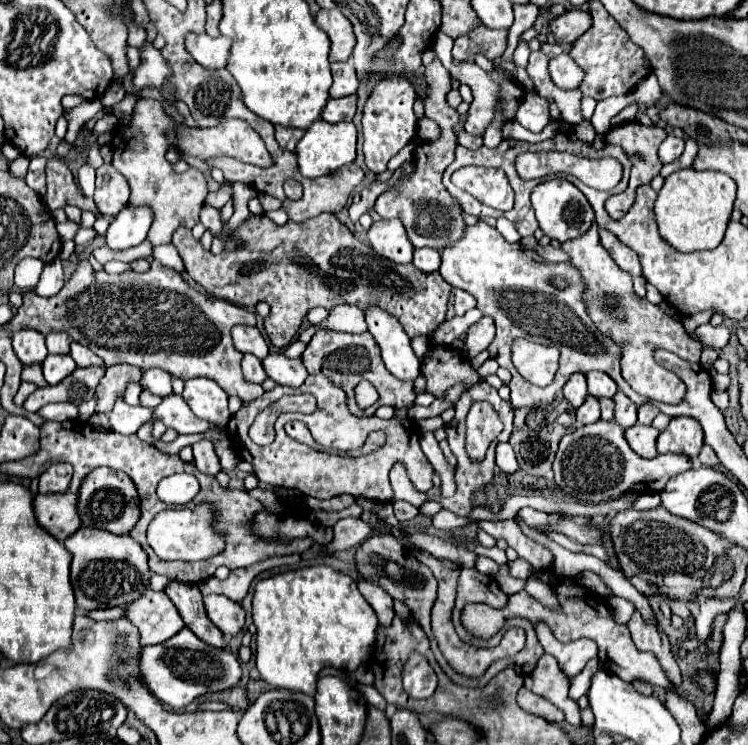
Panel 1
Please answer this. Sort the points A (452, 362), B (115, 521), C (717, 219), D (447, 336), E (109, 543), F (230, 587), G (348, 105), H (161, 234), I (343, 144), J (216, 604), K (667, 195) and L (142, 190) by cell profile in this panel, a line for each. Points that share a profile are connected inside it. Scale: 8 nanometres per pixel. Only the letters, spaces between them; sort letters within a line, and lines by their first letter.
A
B
C K
D
E
F
G
H L
I
J

